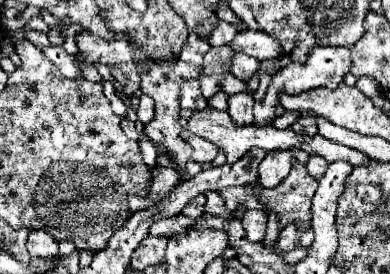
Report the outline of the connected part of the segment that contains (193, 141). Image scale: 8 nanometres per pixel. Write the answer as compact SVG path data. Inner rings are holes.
M188 128L182 130L182 138L184 138L186 142L190 142L190 146L194 148L194 152L192 152L192 160L194 160L194 162L204 164L204 162L212 162L212 160L216 158L218 148L216 148L210 140L204 140L204 138L196 136L196 134L190 132Z

